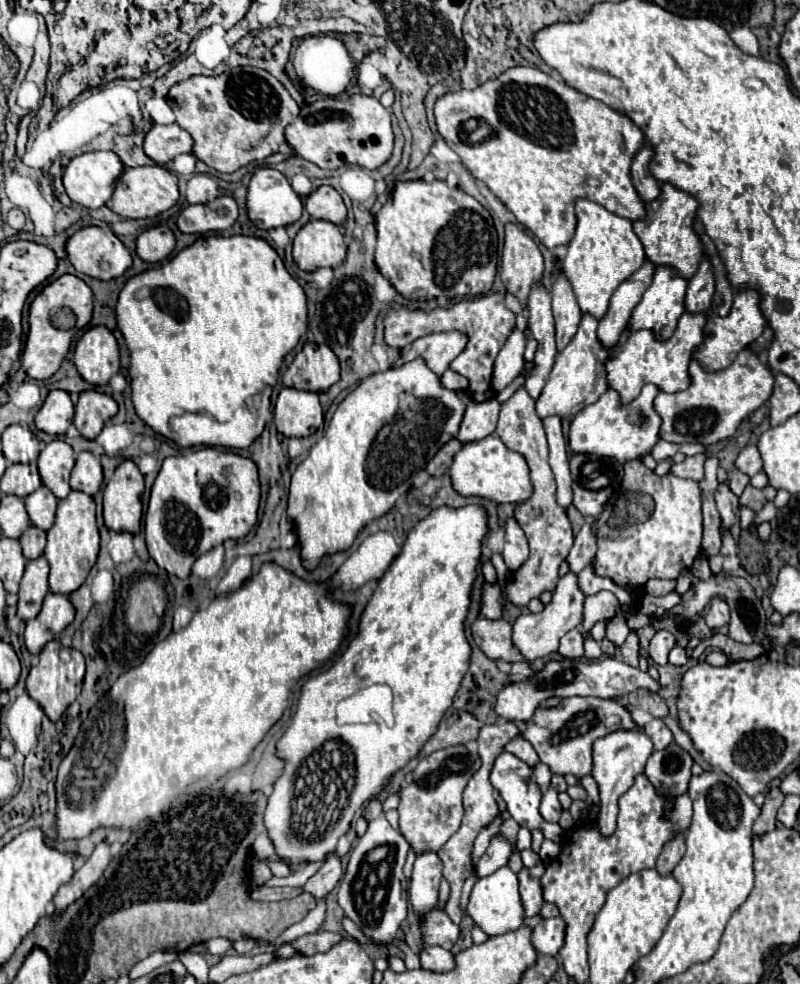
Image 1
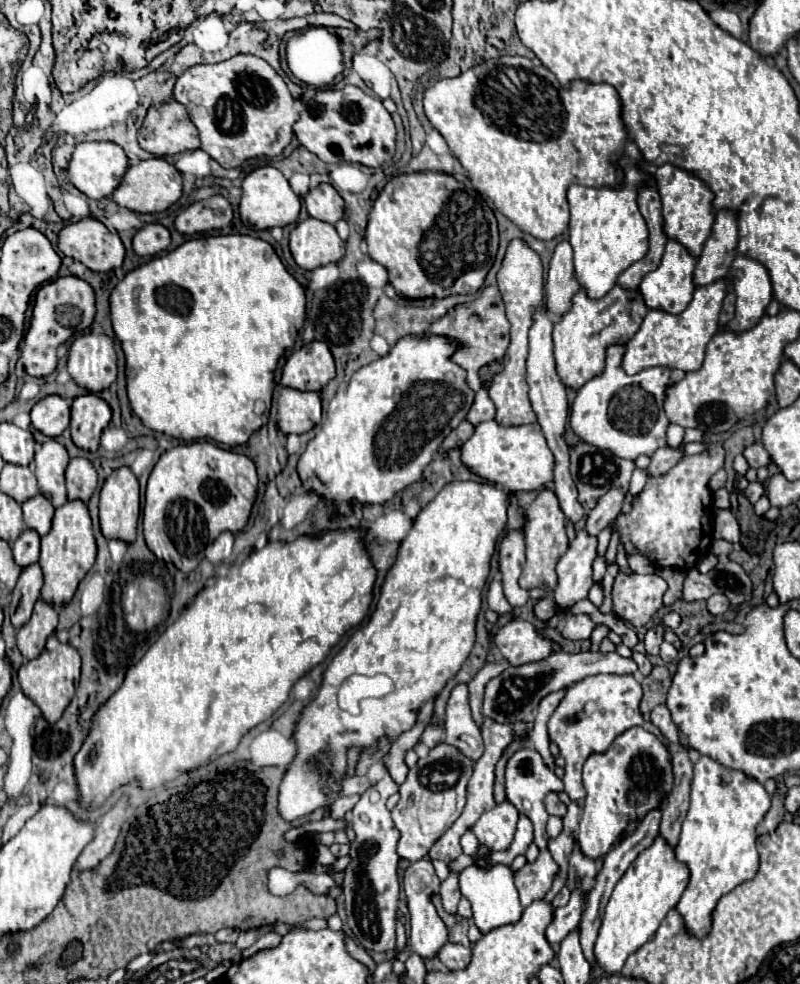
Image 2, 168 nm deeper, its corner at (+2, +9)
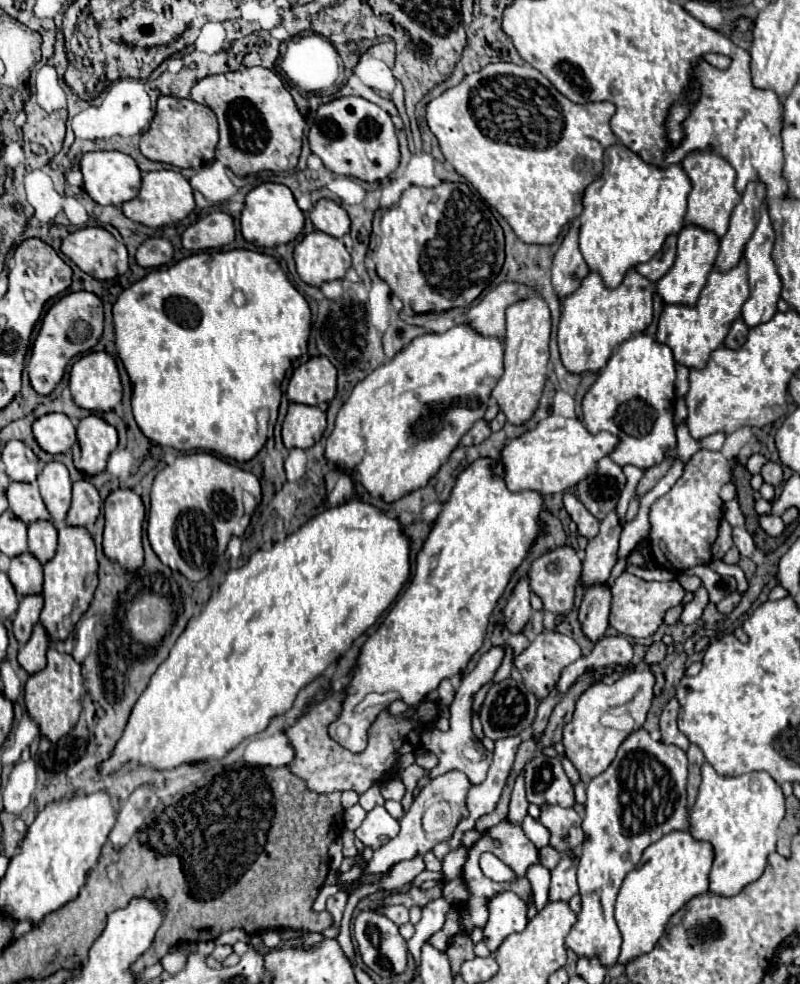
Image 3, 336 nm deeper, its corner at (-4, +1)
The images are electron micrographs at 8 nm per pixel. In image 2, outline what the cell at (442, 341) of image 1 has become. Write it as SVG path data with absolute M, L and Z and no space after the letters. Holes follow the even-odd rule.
M485 286L481 296L473 302L457 304L455 308L451 308L445 316L431 324L427 334L441 334L461 342L461 348L455 352L453 360L467 370L467 382L473 390L487 388L485 382L489 382L489 378L481 380L481 368L491 362L499 362L509 346L509 322L497 286Z

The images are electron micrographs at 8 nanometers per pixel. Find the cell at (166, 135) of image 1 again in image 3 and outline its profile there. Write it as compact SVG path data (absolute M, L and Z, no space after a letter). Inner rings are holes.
M161 96L157 100L155 118L149 130L141 136L141 154L149 160L177 168L199 168L215 158L217 138L217 118L207 106L201 106L191 98L179 100L173 96Z

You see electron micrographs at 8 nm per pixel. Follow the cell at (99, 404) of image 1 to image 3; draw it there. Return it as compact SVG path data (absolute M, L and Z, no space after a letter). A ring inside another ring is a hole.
M97 414L79 420L77 444L73 446L73 462L85 474L105 470L111 450L117 448L117 430Z

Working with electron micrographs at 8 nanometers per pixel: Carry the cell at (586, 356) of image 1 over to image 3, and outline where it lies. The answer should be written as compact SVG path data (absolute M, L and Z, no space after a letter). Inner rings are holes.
M629 270L625 280L609 290L603 286L599 274L595 272L589 272L587 278L583 278L581 286L571 294L567 296L561 306L561 320L559 320L559 334L557 334L557 342L559 342L559 352L561 352L561 360L563 360L563 366L571 372L571 374L583 374L583 372L599 372L609 356L613 354L613 350L625 342L627 338L631 338L633 334L639 334L639 332L645 332L649 328L649 324L653 322L653 294L655 294L655 286L643 278L641 274L637 274L635 270Z

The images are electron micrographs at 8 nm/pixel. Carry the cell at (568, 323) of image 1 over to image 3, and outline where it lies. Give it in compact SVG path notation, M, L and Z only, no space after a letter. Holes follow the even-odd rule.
M569 228L567 236L563 238L561 248L557 250L555 258L553 258L553 288L555 294L563 300L569 294L573 294L573 290L577 290L577 286L581 284L581 278L585 278L585 274L589 274L589 268L579 252L579 234L575 228Z

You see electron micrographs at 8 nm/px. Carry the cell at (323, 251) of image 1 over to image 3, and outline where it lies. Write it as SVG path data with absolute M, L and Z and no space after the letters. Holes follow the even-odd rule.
M311 232L295 246L295 264L303 282L321 286L323 282L343 278L351 268L351 256L339 238L325 232Z

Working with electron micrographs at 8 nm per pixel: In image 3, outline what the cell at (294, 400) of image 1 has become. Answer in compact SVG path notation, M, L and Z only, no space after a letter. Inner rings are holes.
M291 402L283 422L283 444L287 448L311 448L321 440L325 426L327 420L321 408Z

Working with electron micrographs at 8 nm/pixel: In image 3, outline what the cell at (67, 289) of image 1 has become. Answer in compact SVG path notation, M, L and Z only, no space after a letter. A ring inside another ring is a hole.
M69 292L61 296L45 314L41 330L35 338L33 352L27 364L31 386L39 394L49 394L65 374L69 360L81 352L89 352L103 332L103 304L93 292Z

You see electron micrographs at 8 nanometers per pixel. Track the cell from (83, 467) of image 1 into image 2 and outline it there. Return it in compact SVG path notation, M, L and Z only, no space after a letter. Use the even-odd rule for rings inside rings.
M73 458L65 472L67 498L89 502L97 488L97 472L87 458Z

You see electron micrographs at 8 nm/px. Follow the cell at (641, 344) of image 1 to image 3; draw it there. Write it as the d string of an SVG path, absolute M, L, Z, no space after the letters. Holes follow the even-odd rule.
M741 260L739 266L729 270L727 274L713 270L693 308L677 306L677 304L663 308L659 316L655 340L661 344L667 344L673 350L677 364L685 368L701 370L707 366L711 352L723 344L723 338L727 336L731 322L741 316L741 306L747 298L749 298L749 284L747 284L745 260Z

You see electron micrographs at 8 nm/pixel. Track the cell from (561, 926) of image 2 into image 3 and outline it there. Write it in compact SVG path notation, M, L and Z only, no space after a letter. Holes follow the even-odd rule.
M643 728L631 732L619 746L611 766L587 784L583 818L585 842L577 868L581 912L577 914L577 924L565 938L565 946L577 956L597 956L607 968L617 964L621 950L621 934L613 918L617 892L649 844L673 830L689 828L685 784L685 752L677 746L655 742Z

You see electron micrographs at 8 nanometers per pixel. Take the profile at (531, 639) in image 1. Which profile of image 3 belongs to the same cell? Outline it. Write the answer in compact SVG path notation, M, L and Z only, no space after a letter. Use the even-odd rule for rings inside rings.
M609 512L599 526L599 534L589 540L585 548L585 558L581 562L581 584L583 588L593 586L593 582L605 582L611 568L617 562L621 526L617 514Z

